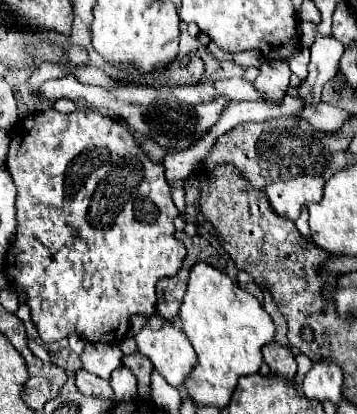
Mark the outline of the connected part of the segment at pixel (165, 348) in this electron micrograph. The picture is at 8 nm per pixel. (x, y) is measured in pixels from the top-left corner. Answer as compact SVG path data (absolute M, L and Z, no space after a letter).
M153 313L149 317L149 323L135 335L137 339L137 347L139 353L147 355L153 363L153 367L167 379L169 385L173 387L181 387L185 383L185 379L189 377L191 369L197 365L197 355L195 349L191 347L187 335L183 335L183 329L175 323L169 323L167 319L163 319L159 313Z

